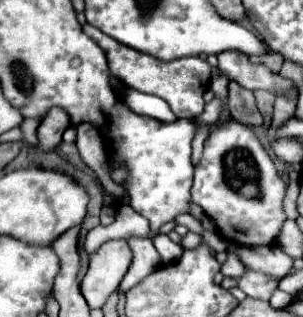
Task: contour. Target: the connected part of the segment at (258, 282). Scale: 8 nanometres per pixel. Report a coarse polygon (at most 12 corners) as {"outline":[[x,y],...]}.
{"outline":[[248,269],[238,287],[250,297],[270,301],[278,279]]}

